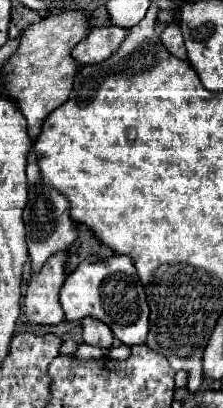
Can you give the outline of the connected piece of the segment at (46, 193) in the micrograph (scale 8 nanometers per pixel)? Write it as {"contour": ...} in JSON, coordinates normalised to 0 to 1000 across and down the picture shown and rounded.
{"contour":[[[170,444],[152,458],[135,458],[126,502],[108,512],[108,551],[117,551],[117,596],[135,610],[143,674],[170,669],[233,625],[296,615],[323,600],[323,591],[341,586],[341,556],[314,537],[314,498],[251,463],[233,463],[224,453],[197,453],[188,444]]]}

